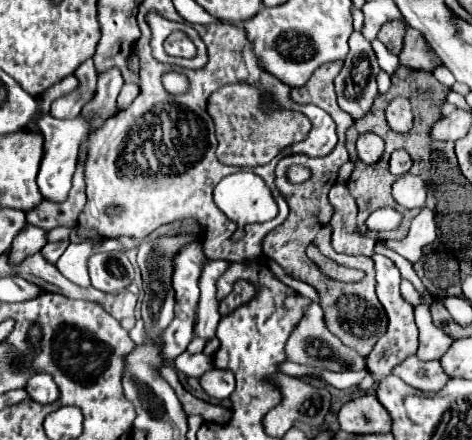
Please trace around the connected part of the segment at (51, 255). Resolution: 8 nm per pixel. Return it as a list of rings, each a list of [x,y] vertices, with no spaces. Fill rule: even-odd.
[[[58,241],[58,243],[48,243],[41,250],[42,255],[50,263],[56,263],[60,259],[60,255],[66,251],[66,247],[70,245],[70,241]]]

